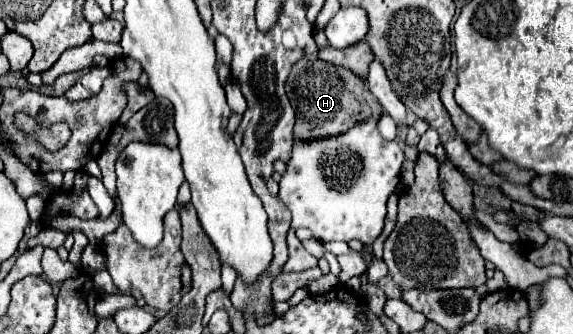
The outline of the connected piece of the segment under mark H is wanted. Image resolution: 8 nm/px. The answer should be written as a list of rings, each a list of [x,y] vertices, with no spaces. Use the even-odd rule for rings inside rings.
[[[299,60],[295,64],[295,74],[289,76],[285,92],[295,108],[295,128],[293,138],[301,142],[323,140],[347,132],[351,126],[379,120],[383,116],[383,106],[367,88],[367,82],[355,72],[341,66],[331,66],[323,60]]]

